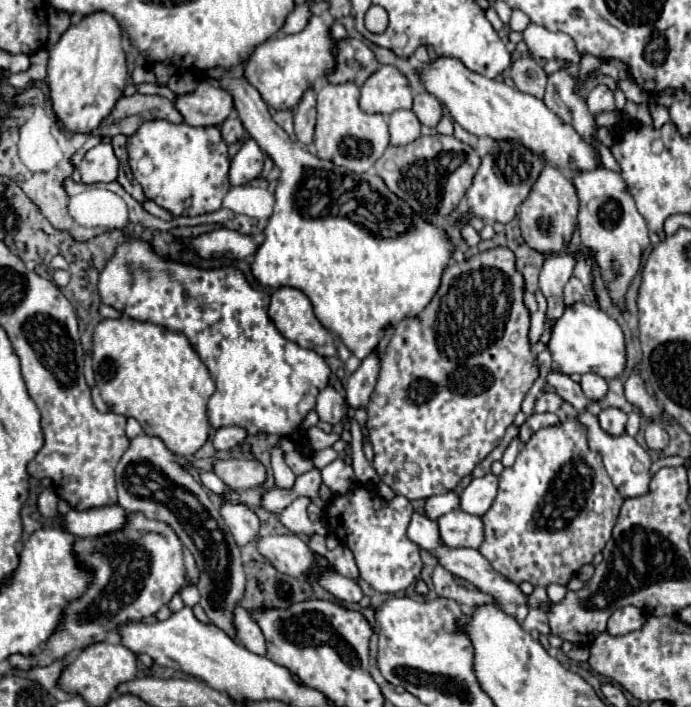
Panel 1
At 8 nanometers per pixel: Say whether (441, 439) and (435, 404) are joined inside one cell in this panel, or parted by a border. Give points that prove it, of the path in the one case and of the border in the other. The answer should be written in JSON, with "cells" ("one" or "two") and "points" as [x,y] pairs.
{"cells":"one","points":[[445,437],[439,422]]}

